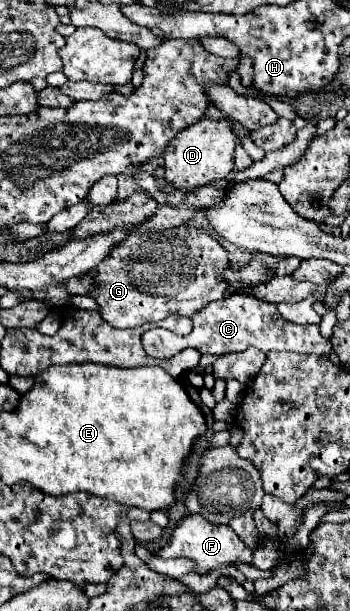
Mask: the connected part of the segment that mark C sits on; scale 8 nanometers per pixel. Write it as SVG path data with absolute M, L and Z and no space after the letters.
M230 295L220 301L212 301L212 305L206 305L200 313L192 317L194 329L186 336L176 336L174 333L163 329L150 329L142 337L142 345L148 351L148 355L158 359L168 359L186 347L198 349L202 355L228 355L228 353L240 353L248 347L256 347L264 353L268 351L294 351L294 353L314 353L320 357L326 357L332 347L330 341L326 341L318 325L296 325L278 313L276 305L258 301L252 295Z

